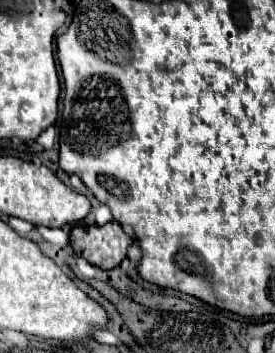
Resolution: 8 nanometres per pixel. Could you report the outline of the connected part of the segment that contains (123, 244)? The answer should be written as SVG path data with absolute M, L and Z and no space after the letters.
M108 222L104 226L74 226L70 242L78 256L102 270L112 270L126 258L126 252L134 240L118 222Z

